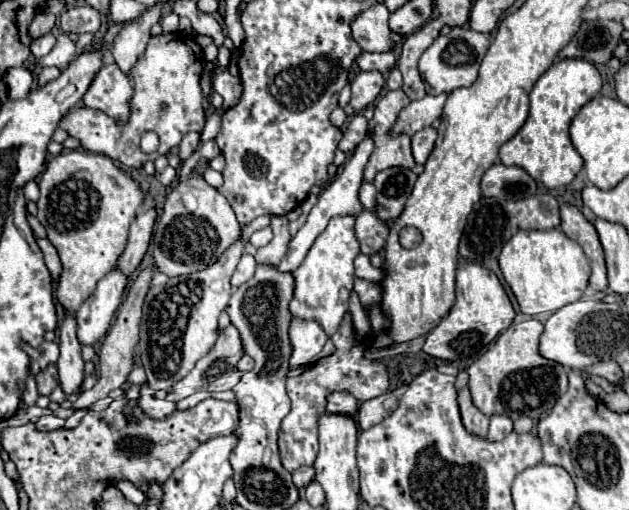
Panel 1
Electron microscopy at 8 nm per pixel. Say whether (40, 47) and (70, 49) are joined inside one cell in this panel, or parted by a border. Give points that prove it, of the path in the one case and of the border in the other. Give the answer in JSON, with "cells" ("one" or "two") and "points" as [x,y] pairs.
{"cells":"two","points":[[35,59],[47,56],[54,49],[54,46],[57,42],[57,38]]}

